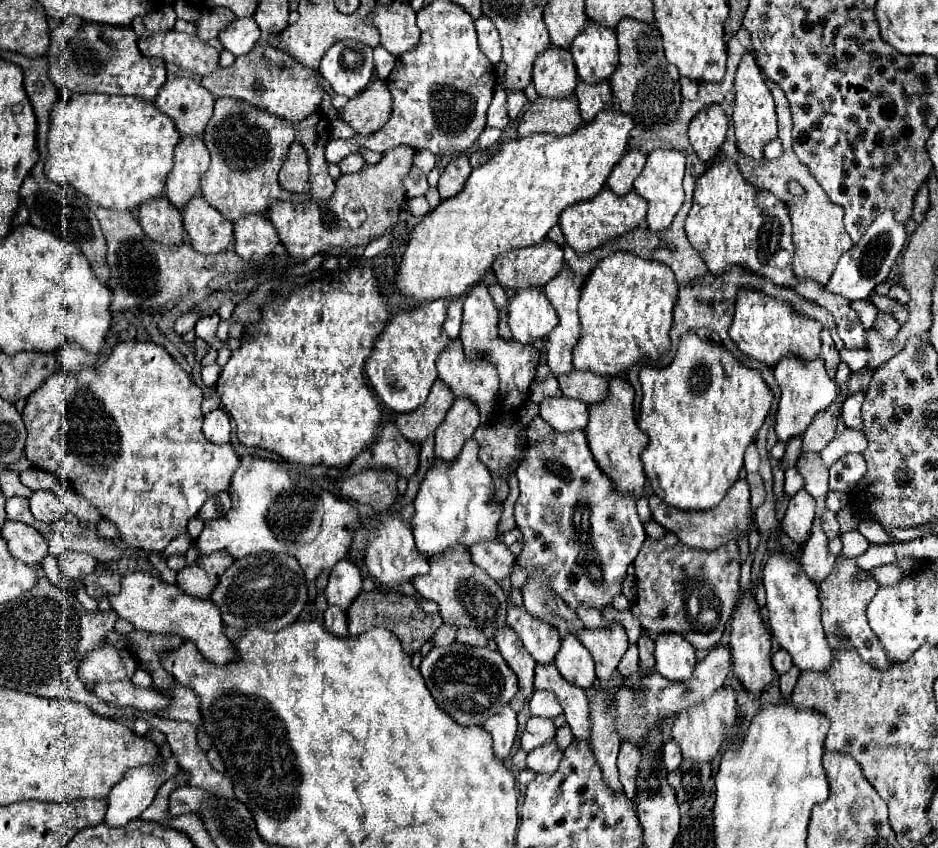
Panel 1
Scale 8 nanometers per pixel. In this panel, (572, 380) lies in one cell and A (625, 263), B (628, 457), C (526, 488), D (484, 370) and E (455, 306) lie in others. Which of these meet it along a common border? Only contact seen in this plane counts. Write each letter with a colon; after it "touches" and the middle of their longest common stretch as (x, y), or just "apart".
A: touches (591, 372)
B: touches (605, 395)
C: apart
D: apart
E: apart

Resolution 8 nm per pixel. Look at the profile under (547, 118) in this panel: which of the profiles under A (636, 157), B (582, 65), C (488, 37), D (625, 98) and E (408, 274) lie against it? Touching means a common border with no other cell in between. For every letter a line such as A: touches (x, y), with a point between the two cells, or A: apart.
A: apart
B: apart
C: apart
D: apart
E: touches (551, 132)

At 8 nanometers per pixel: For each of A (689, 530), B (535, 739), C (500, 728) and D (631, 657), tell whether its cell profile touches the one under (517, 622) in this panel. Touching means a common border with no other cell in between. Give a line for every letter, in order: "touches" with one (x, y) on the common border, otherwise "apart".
A: apart
B: apart
C: apart
D: apart

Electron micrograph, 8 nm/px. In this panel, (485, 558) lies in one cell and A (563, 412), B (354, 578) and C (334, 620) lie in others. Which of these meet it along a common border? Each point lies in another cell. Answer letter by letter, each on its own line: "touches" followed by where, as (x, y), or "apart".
A: apart
B: apart
C: apart

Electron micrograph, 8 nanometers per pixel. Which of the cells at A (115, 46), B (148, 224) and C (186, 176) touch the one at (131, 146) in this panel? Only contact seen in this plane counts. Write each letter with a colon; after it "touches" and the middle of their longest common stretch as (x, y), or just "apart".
A: touches (114, 94)
B: touches (150, 198)
C: touches (172, 164)

